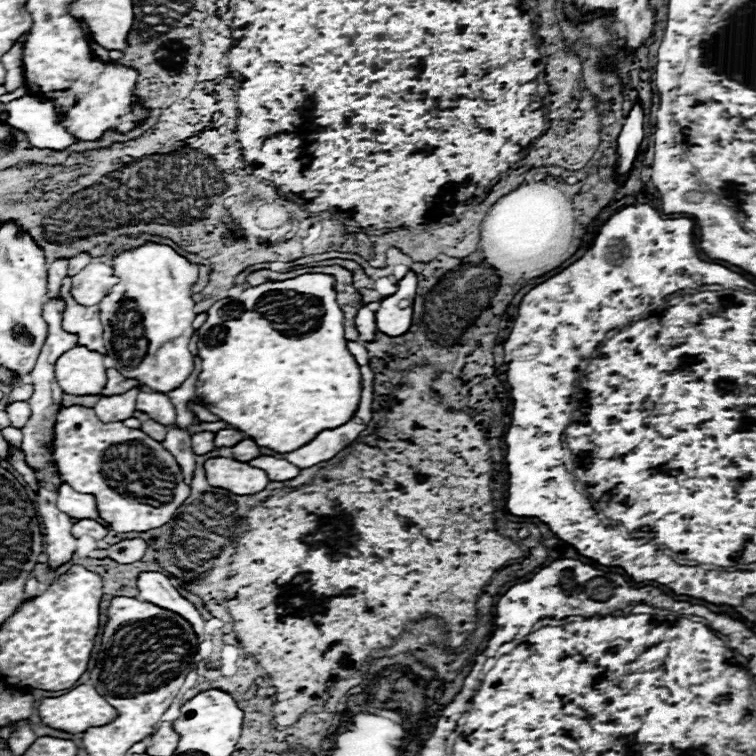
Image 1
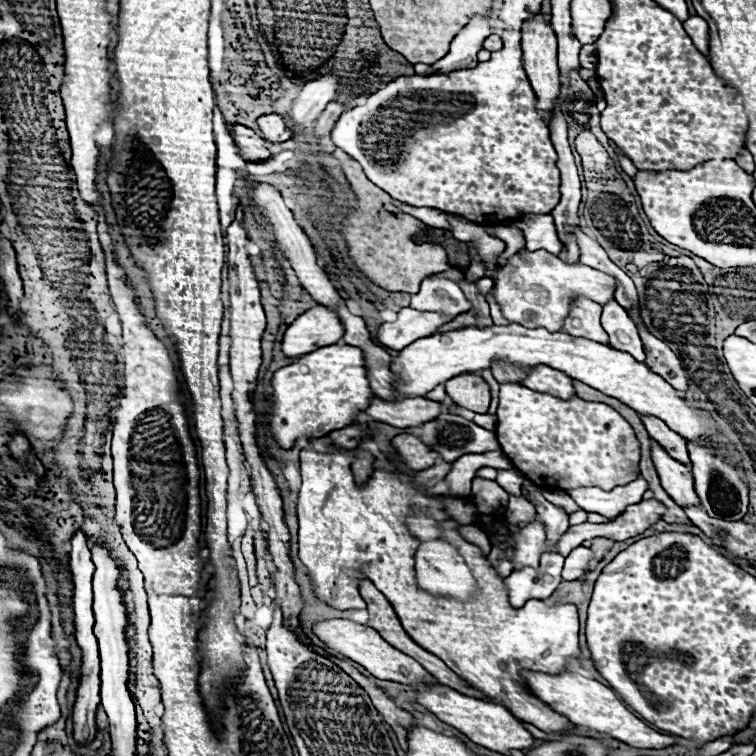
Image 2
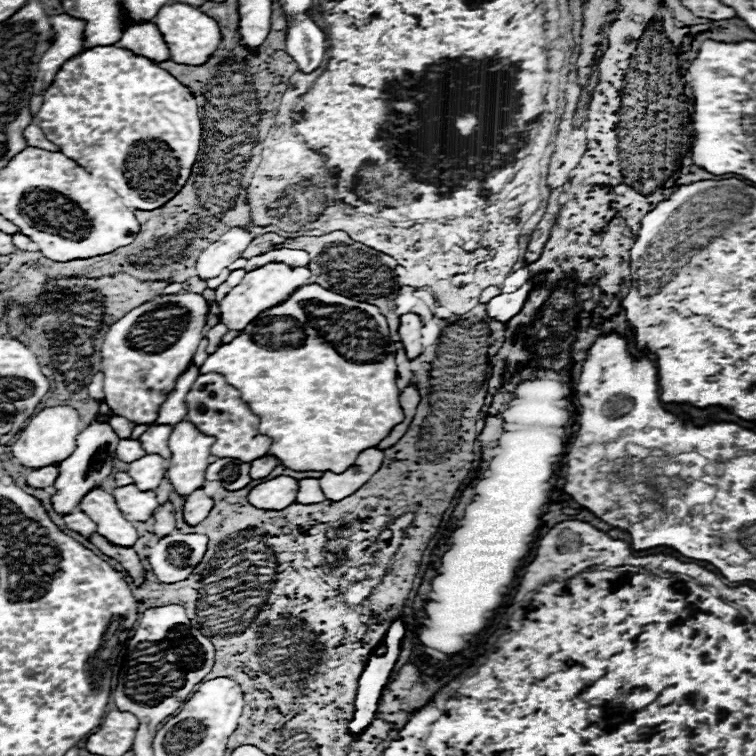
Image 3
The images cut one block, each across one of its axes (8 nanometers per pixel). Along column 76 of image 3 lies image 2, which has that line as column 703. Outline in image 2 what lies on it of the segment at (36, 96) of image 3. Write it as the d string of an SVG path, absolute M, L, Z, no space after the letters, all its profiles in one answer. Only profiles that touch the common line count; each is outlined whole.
M690 16L684 22L684 30L692 36L696 48L702 50L704 54L708 54L708 24L706 24L706 20L702 20L700 16Z

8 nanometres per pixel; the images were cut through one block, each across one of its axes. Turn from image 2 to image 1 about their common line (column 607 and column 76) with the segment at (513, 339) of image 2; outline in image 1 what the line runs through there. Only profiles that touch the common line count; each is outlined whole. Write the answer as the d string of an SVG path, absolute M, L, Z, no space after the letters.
M74 346L56 362L56 382L68 394L100 394L106 386L106 366L100 352Z

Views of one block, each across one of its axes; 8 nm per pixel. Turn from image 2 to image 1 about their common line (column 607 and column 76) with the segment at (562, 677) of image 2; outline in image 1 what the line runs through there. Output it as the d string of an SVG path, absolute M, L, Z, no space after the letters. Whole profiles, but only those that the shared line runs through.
M88 684L70 688L56 698L42 698L38 704L40 720L62 732L86 732L116 718L116 710Z

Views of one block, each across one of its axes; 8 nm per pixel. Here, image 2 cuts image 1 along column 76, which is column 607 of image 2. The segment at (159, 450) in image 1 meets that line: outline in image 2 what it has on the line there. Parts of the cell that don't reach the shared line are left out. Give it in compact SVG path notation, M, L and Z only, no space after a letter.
M500 384L500 404L496 416L496 436L502 452L510 458L516 470L520 470L540 488L558 490L560 482L564 482L566 488L598 486L602 490L612 490L640 476L640 442L634 430L614 408L602 402L586 402L582 398L558 400L556 396L540 394L520 384Z

